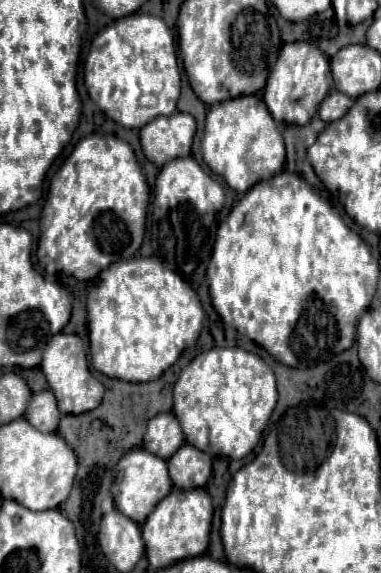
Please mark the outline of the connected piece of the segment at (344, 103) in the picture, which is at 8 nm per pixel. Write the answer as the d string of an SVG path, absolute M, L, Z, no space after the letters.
M330 91L328 97L322 101L318 115L322 121L330 123L330 121L340 119L352 105L354 105L354 99L350 99L348 95L344 95L340 91Z

